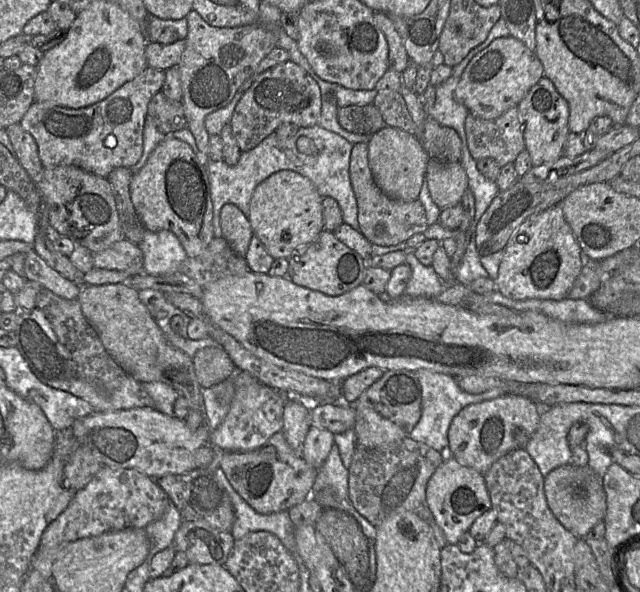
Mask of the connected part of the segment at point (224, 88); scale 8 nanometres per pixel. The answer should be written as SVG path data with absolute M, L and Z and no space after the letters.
M266 1L260 2L259 23L245 26L214 27L193 9L186 16L188 34L185 38L185 49L175 67L180 75L186 128L194 136L199 150L197 159L206 170L210 135L204 125L205 117L229 104L242 83L251 78L260 61L277 47L277 36L273 27L280 25L280 16L281 10Z

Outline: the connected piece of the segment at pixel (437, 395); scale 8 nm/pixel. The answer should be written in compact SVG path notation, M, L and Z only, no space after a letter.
M419 369L415 374L422 388L421 418L408 438L422 442L443 455L448 454L448 431L453 418L466 406L492 400L505 394L500 388L493 388L479 394L471 394L463 391L455 378L450 375L427 369Z

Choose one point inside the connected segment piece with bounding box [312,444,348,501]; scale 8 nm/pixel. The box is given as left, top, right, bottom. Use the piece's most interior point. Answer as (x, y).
(333, 473)

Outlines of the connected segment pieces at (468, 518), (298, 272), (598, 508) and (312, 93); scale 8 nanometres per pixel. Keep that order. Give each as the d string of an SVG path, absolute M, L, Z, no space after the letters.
M451 456L445 458L429 479L426 500L437 525L451 545L457 544L461 536L469 531L473 522L492 506L484 475L473 468L459 464Z
M323 230L319 236L289 259L287 277L296 285L322 292L329 296L339 296L362 284L368 266L357 252L339 241L334 233Z
M571 464L552 470L544 479L544 493L547 505L555 518L579 539L604 520L606 513L606 494L602 478L594 475L588 465L578 468Z
M288 60L254 77L229 122L240 151L246 152L283 123L292 123L299 128L317 125L321 109L321 91L317 82L302 67Z

